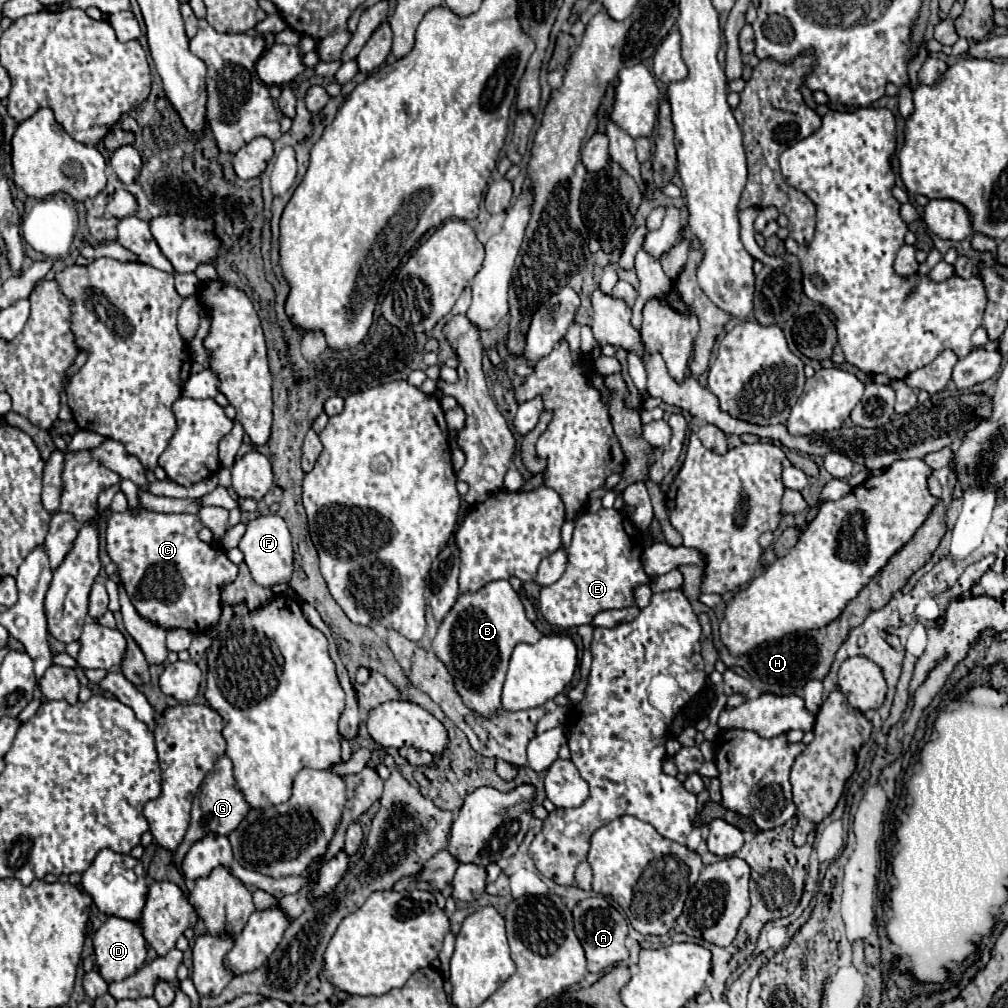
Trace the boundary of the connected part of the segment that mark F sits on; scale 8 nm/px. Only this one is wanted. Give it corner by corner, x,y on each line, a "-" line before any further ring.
277,514
257,516
247,524
247,532
239,542
239,550
245,554
245,564
257,584
269,588
277,584
291,584
293,574
293,540
285,520

